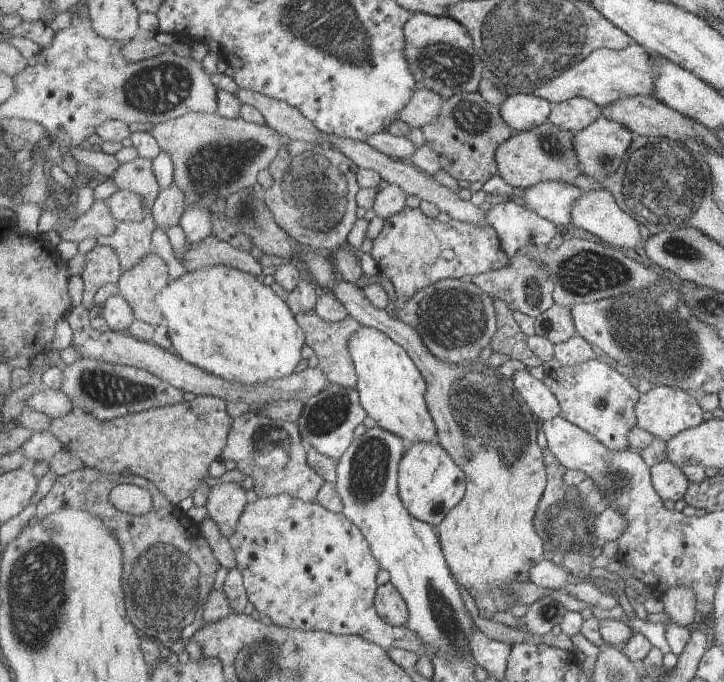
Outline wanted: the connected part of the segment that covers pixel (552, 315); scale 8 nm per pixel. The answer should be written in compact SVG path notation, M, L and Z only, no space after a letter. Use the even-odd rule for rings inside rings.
M553 305L535 320L535 334L552 340L556 345L571 340L578 330L572 307Z

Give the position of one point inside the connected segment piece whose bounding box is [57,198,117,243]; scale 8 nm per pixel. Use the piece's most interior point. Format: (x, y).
(98, 220)

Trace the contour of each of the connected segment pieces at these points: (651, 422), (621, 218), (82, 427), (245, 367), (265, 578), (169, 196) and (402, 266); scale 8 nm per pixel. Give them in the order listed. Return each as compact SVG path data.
M657 385L639 397L636 406L638 426L652 432L657 438L668 442L677 437L679 433L702 423L703 410L699 406L698 399L698 395L689 391L669 385Z
M599 189L598 191L585 192L574 205L572 211L573 224L583 230L587 230L591 234L598 236L600 240L607 245L611 245L616 249L635 248L635 246L642 245L640 222L627 212L623 210L623 206L619 206L619 198L607 189Z
M196 395L192 401L139 411L117 420L104 421L83 410L71 411L67 416L52 418L49 431L59 438L63 450L73 451L84 460L83 467L103 470L104 473L129 471L143 475L144 479L155 485L173 504L179 504L185 498L196 495L198 489L205 485L211 464L215 460L221 460L221 454L227 446L231 420L229 399Z
M229 265L210 266L198 268L194 271L187 271L180 277L169 280L168 285L158 292L157 301L165 314L165 323L168 325L168 333L174 344L175 353L187 362L197 365L203 372L207 371L215 376L224 378L237 390L237 393L242 387L251 383L263 384L269 381L276 382L277 380L291 376L296 372L295 370L297 370L295 366L301 362L303 346L305 346L306 343L306 331L301 324L299 324L296 315L293 315L293 312L291 312L291 308L287 306L287 302L285 302L281 296L277 296L275 290L271 290L267 279L255 273L247 272L246 270L241 270L239 267Z
M279 493L278 495L271 495L269 497L259 497L256 501L246 504L244 513L240 516L235 532L229 538L229 543L236 556L237 568L243 575L244 585L248 590L250 602L257 607L262 615L267 614L273 621L273 624L291 629L323 631L333 635L355 635L364 638L366 641L382 646L386 651L392 648L401 648L413 652L417 654L417 656L426 654L426 648L422 640L413 629L407 626L393 626L379 616L378 610L376 609L376 597L379 588L379 586L377 586L377 574L379 574L379 570L382 569L382 566L378 558L375 558L374 552L371 550L370 542L363 534L363 531L358 526L355 526L355 523L351 522L351 519L347 518L344 512L331 512L317 501L313 503L303 503L287 493Z
M174 183L168 189L161 190L154 202L153 214L151 214L155 218L158 228L164 231L169 225L179 225L186 209L186 202L184 190L179 190Z
M405 207L399 214L384 220L383 229L374 238L374 245L370 252L375 260L379 273L382 273L394 286L397 301L406 304L423 289L445 279L463 278L463 276L477 276L481 272L501 270L509 264L509 256L503 248L497 229L493 225L476 225L451 218L441 222L439 218L425 216L421 208Z

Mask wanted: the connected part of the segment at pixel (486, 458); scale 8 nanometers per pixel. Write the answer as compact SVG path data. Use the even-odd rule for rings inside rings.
M309 250L301 256L301 260L305 262L309 274L321 291L333 290L347 307L349 315L362 325L381 329L387 336L395 338L395 342L410 354L421 370L428 384L425 404L431 420L435 422L436 441L457 460L469 481L466 496L438 526L442 551L446 554L450 571L457 582L469 590L483 618L488 619L495 612L504 611L507 605L517 604L515 586L519 581L531 581L533 566L544 559L544 542L535 528L538 506L548 485L547 468L543 464L543 446L539 446L539 437L544 435L540 418L524 401L522 394L516 389L514 379L503 377L497 371L499 366L491 364L493 352L483 352L477 360L465 361L459 365L437 358L414 326L409 326L398 317L393 318L385 309L373 306L363 288L345 281L333 266L328 253Z

